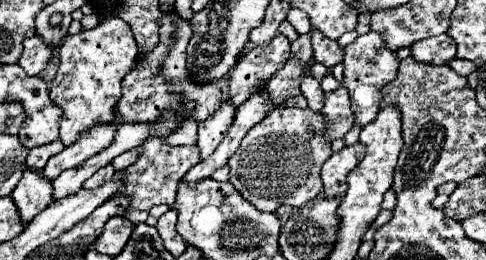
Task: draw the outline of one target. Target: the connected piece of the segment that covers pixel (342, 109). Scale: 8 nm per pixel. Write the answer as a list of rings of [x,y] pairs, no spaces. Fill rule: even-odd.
[[[344,87],[326,95],[326,105],[320,113],[328,115],[328,133],[324,133],[324,137],[328,137],[330,141],[344,137],[348,129],[354,125],[354,113],[350,111],[350,97]]]

